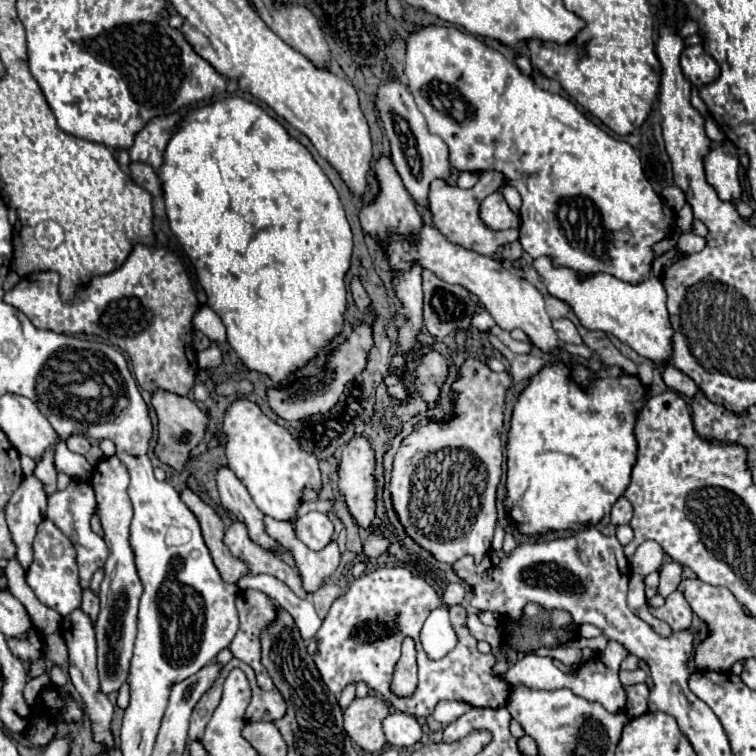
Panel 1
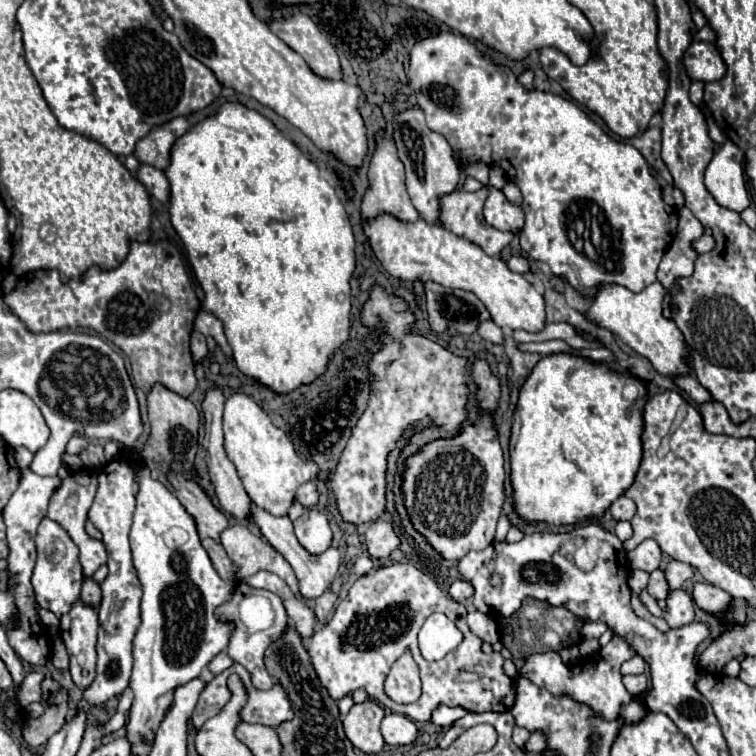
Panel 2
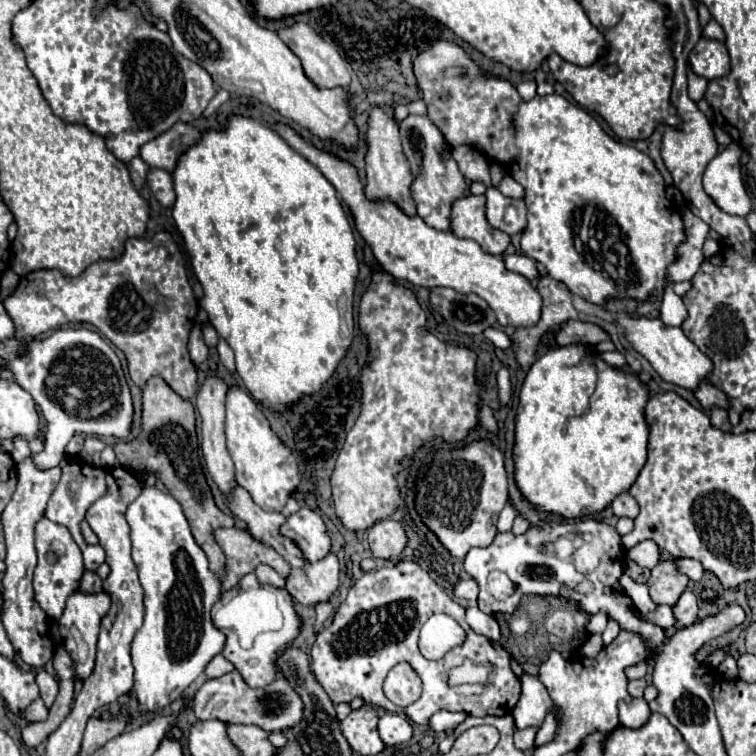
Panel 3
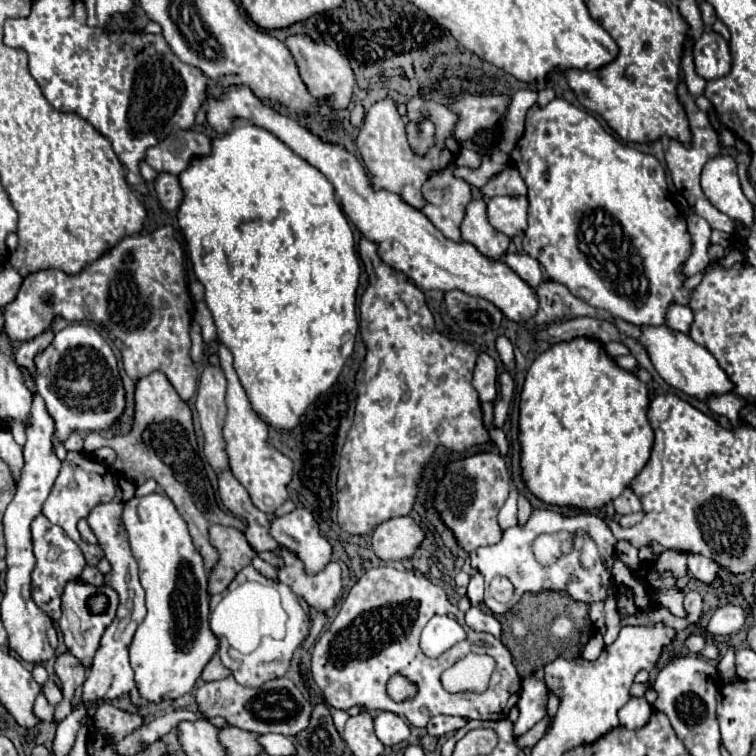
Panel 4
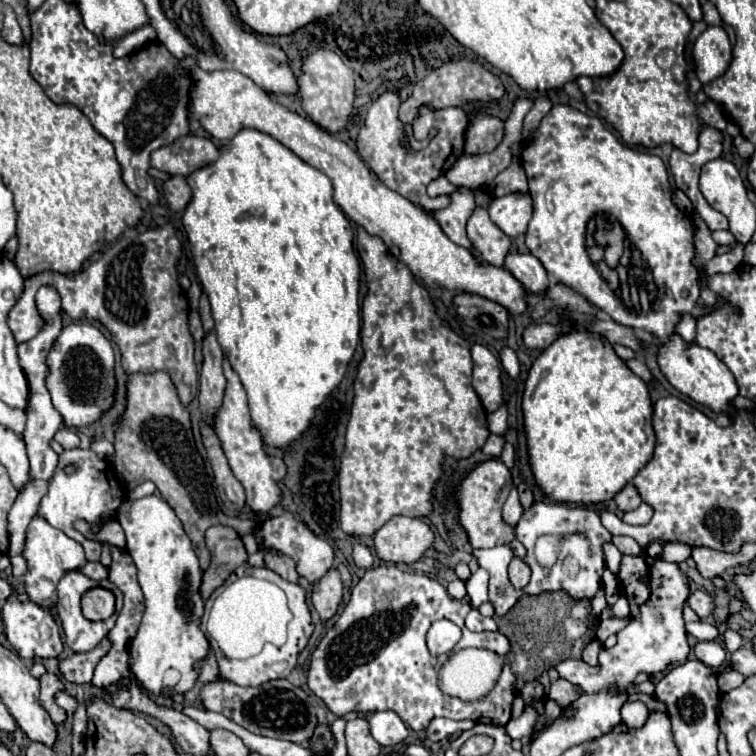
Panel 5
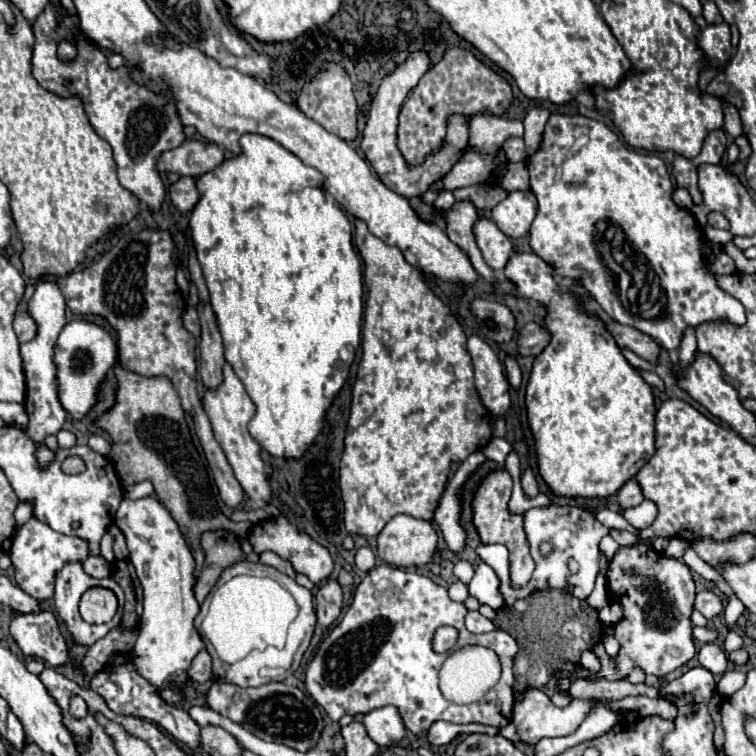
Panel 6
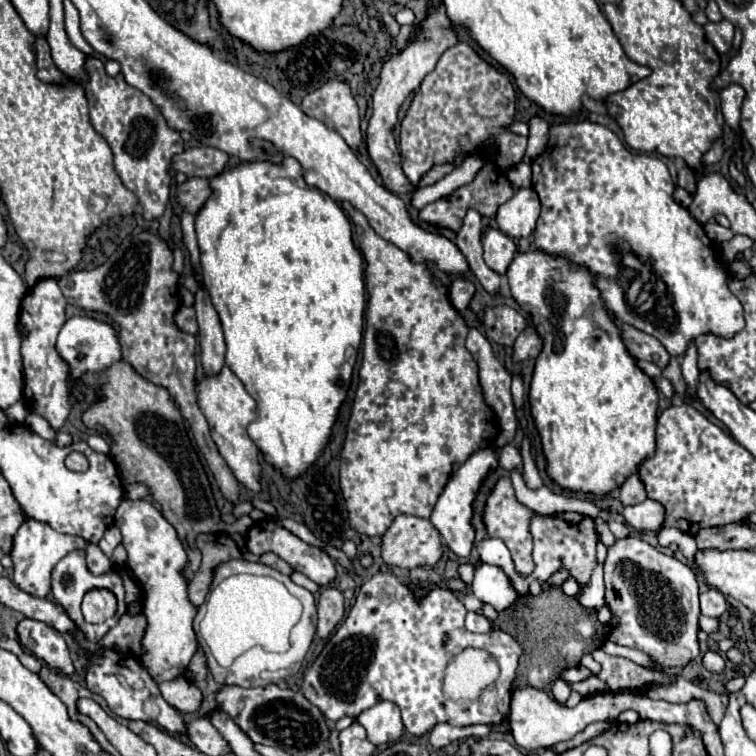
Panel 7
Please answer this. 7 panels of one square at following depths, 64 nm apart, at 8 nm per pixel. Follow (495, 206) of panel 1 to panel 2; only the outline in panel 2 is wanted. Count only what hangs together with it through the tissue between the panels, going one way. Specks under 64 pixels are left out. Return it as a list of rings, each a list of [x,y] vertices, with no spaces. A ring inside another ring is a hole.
[[[490,188],[490,194],[484,202],[484,218],[490,226],[506,232],[520,232],[524,226],[522,208],[510,204],[506,196],[496,188]]]

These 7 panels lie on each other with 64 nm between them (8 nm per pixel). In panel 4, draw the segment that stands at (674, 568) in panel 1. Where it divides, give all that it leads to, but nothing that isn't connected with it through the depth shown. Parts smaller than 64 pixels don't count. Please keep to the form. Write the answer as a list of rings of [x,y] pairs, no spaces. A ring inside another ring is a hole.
[[[696,554],[696,556],[688,556],[688,570],[690,570],[690,574],[692,574],[696,580],[710,584],[710,582],[714,582],[720,566],[718,566],[718,564],[712,564],[712,560],[702,562],[702,556]]]

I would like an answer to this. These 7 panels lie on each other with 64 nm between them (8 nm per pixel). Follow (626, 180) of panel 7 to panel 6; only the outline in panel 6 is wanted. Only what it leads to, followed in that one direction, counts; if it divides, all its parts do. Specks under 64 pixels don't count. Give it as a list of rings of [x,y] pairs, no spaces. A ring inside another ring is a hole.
[[[552,114],[546,122],[540,148],[526,158],[526,164],[528,164],[528,172],[530,172],[530,190],[534,192],[534,196],[538,200],[538,212],[536,212],[536,218],[530,226],[530,248],[532,248],[532,252],[538,254],[544,262],[548,262],[554,268],[556,276],[572,280],[572,282],[580,282],[584,292],[588,296],[592,296],[612,320],[616,320],[620,324],[626,324],[626,326],[632,326],[632,328],[638,328],[640,332],[652,336],[658,342],[662,342],[662,346],[666,350],[678,350],[684,328],[698,326],[704,320],[730,320],[734,324],[744,324],[744,320],[746,320],[744,306],[736,298],[728,296],[724,290],[718,288],[716,278],[708,270],[708,262],[706,262],[704,252],[702,252],[702,230],[698,228],[696,220],[692,218],[692,214],[688,210],[682,210],[674,204],[674,200],[672,200],[674,186],[670,182],[670,174],[666,170],[666,164],[658,156],[642,154],[640,151],[626,148],[618,140],[618,136],[600,120],[592,120],[592,118],[582,116],[582,114],[574,114],[574,116],[570,116],[570,114]],[[614,234],[620,234],[624,238],[622,240],[622,252],[624,252],[626,258],[620,264],[618,262],[604,262],[602,256],[600,256],[600,248],[596,244],[596,242],[606,242],[606,240],[614,238]]]

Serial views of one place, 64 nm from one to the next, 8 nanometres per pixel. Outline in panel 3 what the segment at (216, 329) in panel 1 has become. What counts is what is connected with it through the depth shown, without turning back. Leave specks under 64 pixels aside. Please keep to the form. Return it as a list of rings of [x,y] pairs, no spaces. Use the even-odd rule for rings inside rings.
[[[218,338],[218,354],[220,354],[220,360],[224,362],[224,366],[234,372],[234,352],[232,348],[226,344],[224,338]]]

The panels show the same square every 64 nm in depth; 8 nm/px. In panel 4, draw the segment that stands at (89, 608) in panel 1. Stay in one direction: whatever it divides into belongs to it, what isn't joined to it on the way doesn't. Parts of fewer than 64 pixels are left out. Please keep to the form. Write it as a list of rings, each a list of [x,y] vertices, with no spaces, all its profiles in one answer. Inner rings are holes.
[[[84,568],[84,572],[82,572],[82,576],[80,576],[80,580],[82,582],[86,582],[86,584],[92,584],[92,586],[102,586],[102,582],[104,582],[104,576],[98,572],[98,568]]]

